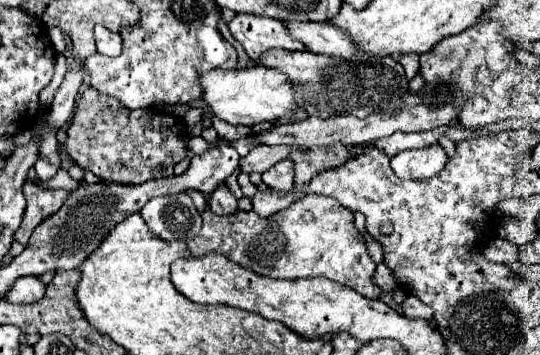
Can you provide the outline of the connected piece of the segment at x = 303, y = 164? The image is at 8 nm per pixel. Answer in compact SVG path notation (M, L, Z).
M335 143L329 147L315 147L309 149L307 153L293 151L291 159L295 163L295 185L291 191L303 191L307 183L319 175L321 171L335 169L349 159L365 153L367 145L345 145L345 143Z

